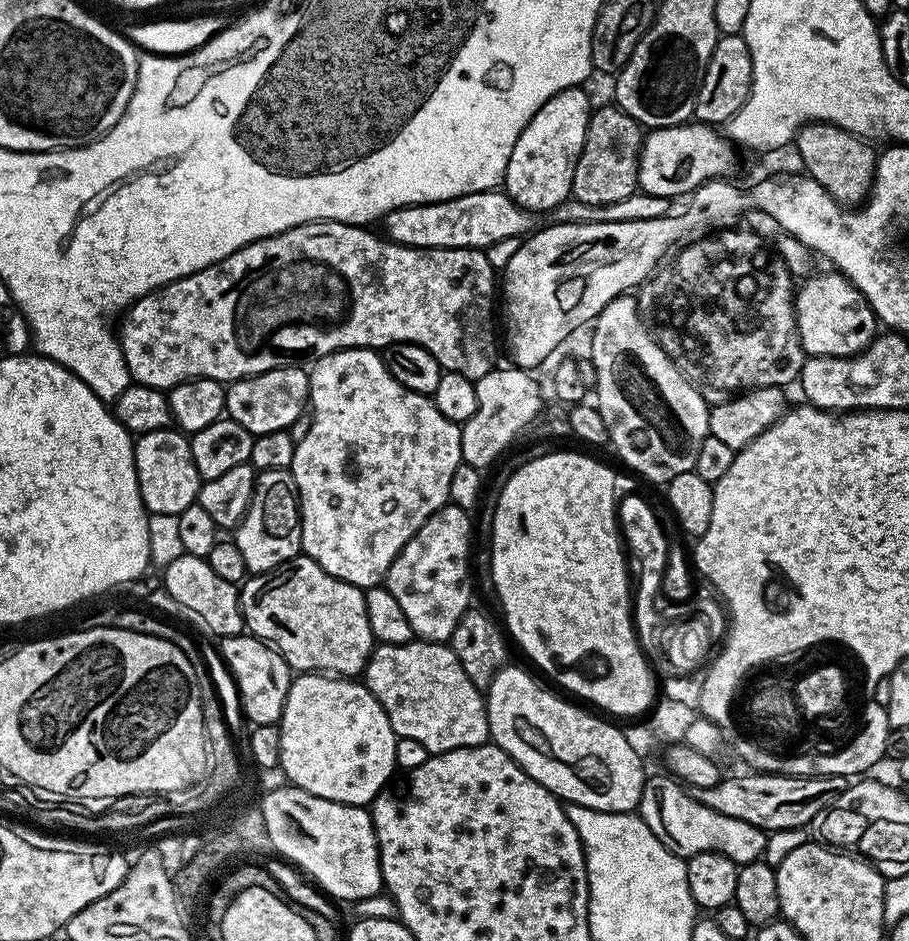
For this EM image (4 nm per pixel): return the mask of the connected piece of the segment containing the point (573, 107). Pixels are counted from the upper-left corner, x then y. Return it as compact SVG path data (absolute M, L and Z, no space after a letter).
M577 86L554 94L540 107L538 114L530 118L518 142L514 142L502 188L515 204L530 213L551 213L572 195L574 166L582 154L584 135L588 133L588 118L594 111L594 104L588 101L584 90Z

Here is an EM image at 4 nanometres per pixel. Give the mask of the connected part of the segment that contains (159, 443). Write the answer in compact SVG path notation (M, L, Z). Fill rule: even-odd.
M169 426L153 432L141 432L135 437L136 477L140 497L149 513L179 516L182 510L197 503L202 483L191 456L189 437Z

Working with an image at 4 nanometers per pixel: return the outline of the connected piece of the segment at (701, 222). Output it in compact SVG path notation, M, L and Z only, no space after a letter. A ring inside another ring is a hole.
M721 178L719 180L708 180L700 188L697 189L696 195L689 199L689 206L683 212L683 214L671 213L669 215L663 216L662 218L652 218L652 219L636 219L634 222L604 222L604 223L562 223L562 222L552 222L552 225L539 231L537 229L534 233L531 233L522 243L520 249L514 253L510 262L502 270L502 302L506 304L506 320L508 322L507 340L510 352L512 354L513 365L518 368L523 368L525 371L531 371L537 369L542 360L546 356L550 355L553 350L559 347L563 347L573 336L573 334L581 331L584 324L588 325L595 321L597 314L599 314L602 309L613 301L614 298L621 296L623 294L629 293L631 290L637 289L641 286L645 280L649 278L656 271L656 269L661 265L661 260L669 248L669 246L674 246L676 244L692 244L695 245L701 240L705 239L711 232L712 228L726 228L729 227L733 221L739 223L743 219L743 212L746 208L746 203L744 200L746 198L745 192L730 183L729 179Z

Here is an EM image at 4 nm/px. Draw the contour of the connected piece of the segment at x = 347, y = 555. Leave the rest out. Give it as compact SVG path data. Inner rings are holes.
M344 348L340 352L332 352L329 356L323 356L321 360L315 361L308 372L308 398L310 416L312 412L312 417L307 421L310 430L307 431L306 438L297 444L294 450L294 462L290 469L292 481L296 484L296 495L300 506L300 547L303 555L318 562L318 566L322 566L322 570L326 570L326 574L330 574L342 582L350 582L355 588L367 590L383 585L394 558L398 558L398 554L406 546L406 542L410 542L414 533L434 513L449 503L450 478L454 478L454 470L462 463L461 425L442 418L442 414L425 393L415 392L402 386L402 382L398 382L390 374L390 370L384 364L383 355L370 348Z

